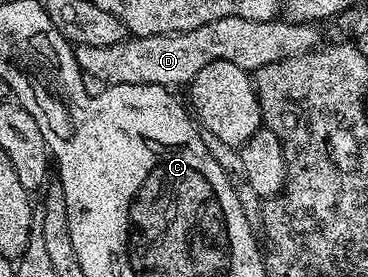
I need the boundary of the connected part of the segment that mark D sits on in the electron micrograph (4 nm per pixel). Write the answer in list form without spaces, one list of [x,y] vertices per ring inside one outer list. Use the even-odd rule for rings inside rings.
[[[222,18],[201,28],[193,28],[180,34],[158,34],[137,38],[128,36],[117,44],[79,45],[73,50],[83,74],[99,79],[104,87],[121,84],[153,84],[154,86],[186,87],[213,60],[229,60],[237,68],[258,72],[263,66],[272,66],[294,54],[304,54],[320,45],[321,39],[310,22],[258,22],[240,18]]]

